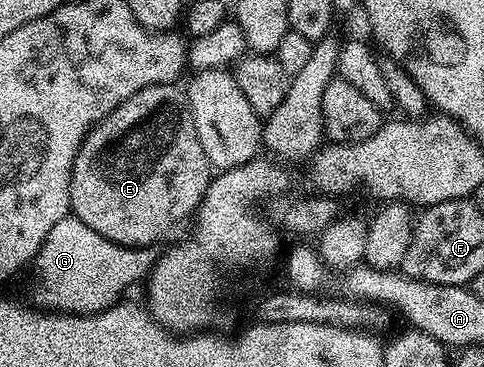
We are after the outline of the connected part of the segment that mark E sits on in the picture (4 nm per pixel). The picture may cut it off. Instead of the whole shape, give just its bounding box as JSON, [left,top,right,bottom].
[70,83,213,249]

